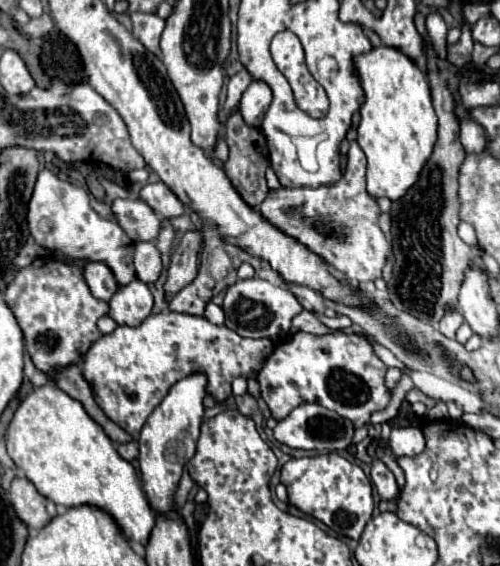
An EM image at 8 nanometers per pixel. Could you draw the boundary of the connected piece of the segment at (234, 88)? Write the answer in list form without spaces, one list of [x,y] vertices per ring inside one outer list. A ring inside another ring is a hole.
[[[246,69],[238,71],[238,73],[230,79],[230,83],[228,83],[228,99],[226,99],[224,107],[220,109],[220,123],[226,121],[228,111],[230,111],[234,105],[238,105],[240,95],[244,93],[244,89],[246,89],[250,83],[252,83],[252,77],[250,77],[250,73],[248,73]]]

